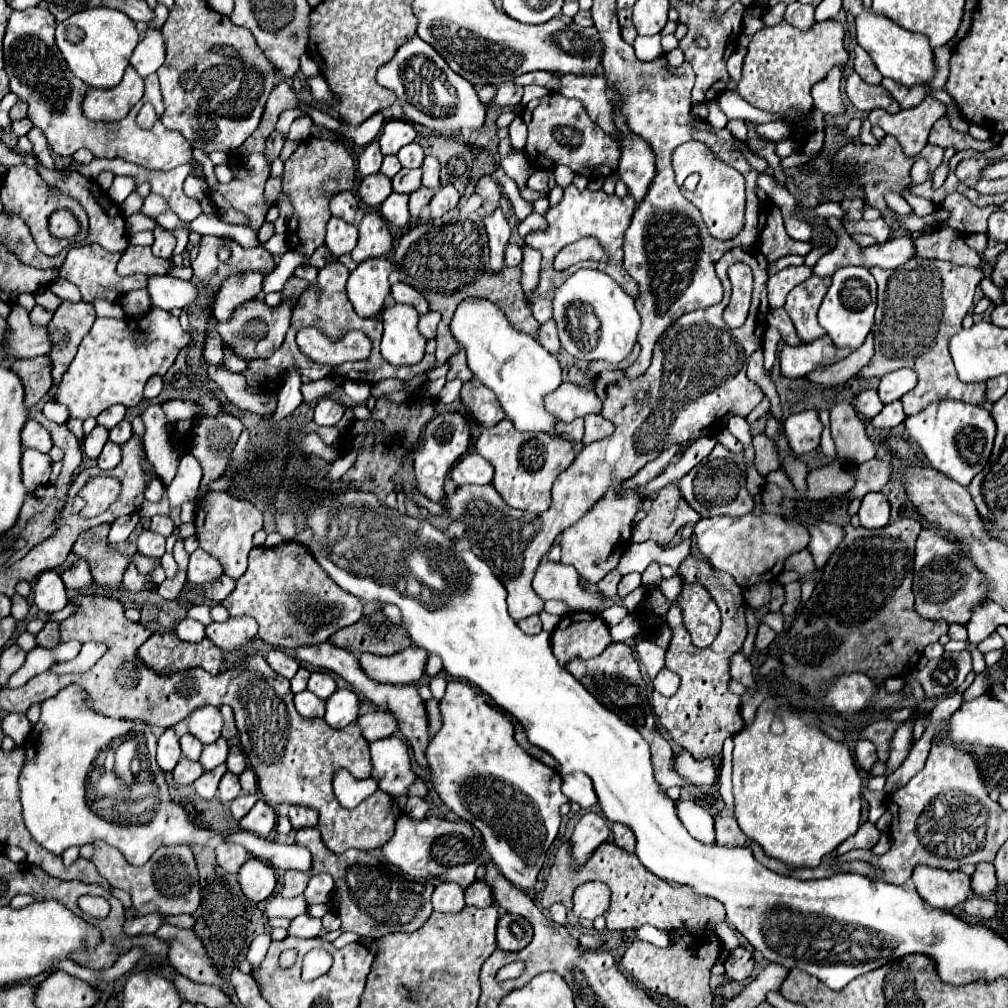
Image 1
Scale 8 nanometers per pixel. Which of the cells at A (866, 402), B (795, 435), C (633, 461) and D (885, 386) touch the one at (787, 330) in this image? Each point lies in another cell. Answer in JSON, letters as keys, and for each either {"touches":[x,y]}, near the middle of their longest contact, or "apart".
{"A":"apart","B":"apart","C":{"touches":[765,317]},"D":"apart"}

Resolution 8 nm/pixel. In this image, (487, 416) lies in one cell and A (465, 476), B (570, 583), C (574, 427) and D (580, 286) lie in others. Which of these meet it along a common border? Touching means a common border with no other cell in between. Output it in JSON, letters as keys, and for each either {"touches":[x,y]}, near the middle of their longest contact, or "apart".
{"A":"apart","B":"apart","C":"apart","D":"apart"}

